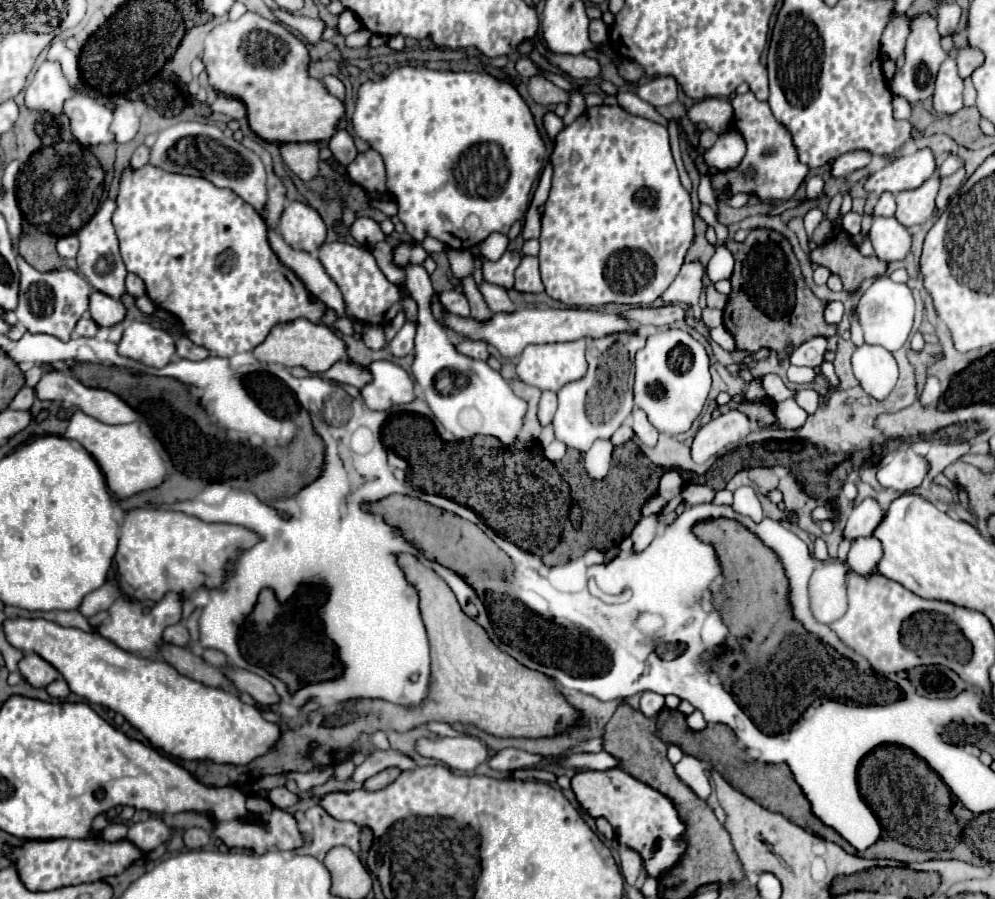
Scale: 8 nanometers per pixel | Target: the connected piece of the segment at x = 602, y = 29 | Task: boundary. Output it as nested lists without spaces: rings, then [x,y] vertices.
[[[592,20],[590,22],[590,40],[594,44],[602,44],[608,40],[608,26],[602,22],[602,20]]]

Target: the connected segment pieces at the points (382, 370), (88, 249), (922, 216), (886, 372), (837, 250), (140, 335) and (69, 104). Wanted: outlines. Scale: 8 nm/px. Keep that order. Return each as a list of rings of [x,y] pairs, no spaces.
[[[370,362],[366,366],[366,370],[372,374],[372,380],[360,388],[360,398],[364,400],[364,404],[372,410],[386,410],[392,404],[406,404],[412,402],[416,398],[414,394],[414,382],[410,380],[408,372],[402,370],[400,366],[392,364],[392,362]]]
[[[108,198],[102,204],[102,208],[96,212],[96,216],[92,216],[92,220],[88,224],[84,224],[84,228],[80,228],[80,232],[78,232],[80,250],[78,250],[76,262],[78,262],[78,270],[84,274],[84,278],[90,282],[92,288],[96,288],[112,298],[120,298],[126,292],[124,278],[128,272],[122,262],[122,256],[118,250],[118,238],[116,238],[114,226],[112,226],[114,210],[116,210],[116,200]]]
[[[934,174],[920,188],[900,192],[896,196],[896,204],[898,204],[896,220],[906,228],[926,222],[936,210],[934,200],[938,194],[938,186],[940,186],[940,178],[938,174]]]
[[[862,344],[854,350],[852,372],[860,386],[876,400],[884,400],[898,380],[894,356],[888,350],[870,344]]]
[[[834,228],[824,244],[810,252],[814,264],[826,266],[832,274],[842,278],[844,290],[856,290],[862,280],[884,276],[888,264],[876,256],[862,256],[842,228]]]
[[[134,320],[126,326],[118,344],[118,354],[134,358],[146,366],[162,368],[174,356],[174,340],[162,328],[152,328],[146,322]]]
[[[74,94],[64,102],[64,114],[70,120],[70,128],[74,138],[86,146],[98,146],[114,142],[114,134],[110,132],[112,112],[106,106],[100,106],[88,96]]]

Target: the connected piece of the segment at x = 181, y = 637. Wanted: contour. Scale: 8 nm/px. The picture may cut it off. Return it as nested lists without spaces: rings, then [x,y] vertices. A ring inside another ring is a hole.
[[[172,624],[164,630],[162,638],[168,642],[168,644],[176,644],[176,646],[186,646],[188,642],[188,630],[182,626],[182,624]]]

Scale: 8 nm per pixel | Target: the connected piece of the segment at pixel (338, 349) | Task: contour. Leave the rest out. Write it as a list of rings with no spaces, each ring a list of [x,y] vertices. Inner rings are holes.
[[[296,318],[292,322],[284,322],[272,328],[268,338],[254,350],[254,356],[260,362],[268,362],[268,364],[276,362],[282,366],[302,366],[312,374],[324,374],[330,366],[344,360],[348,354],[346,354],[346,342],[328,326],[314,324],[306,318]]]

